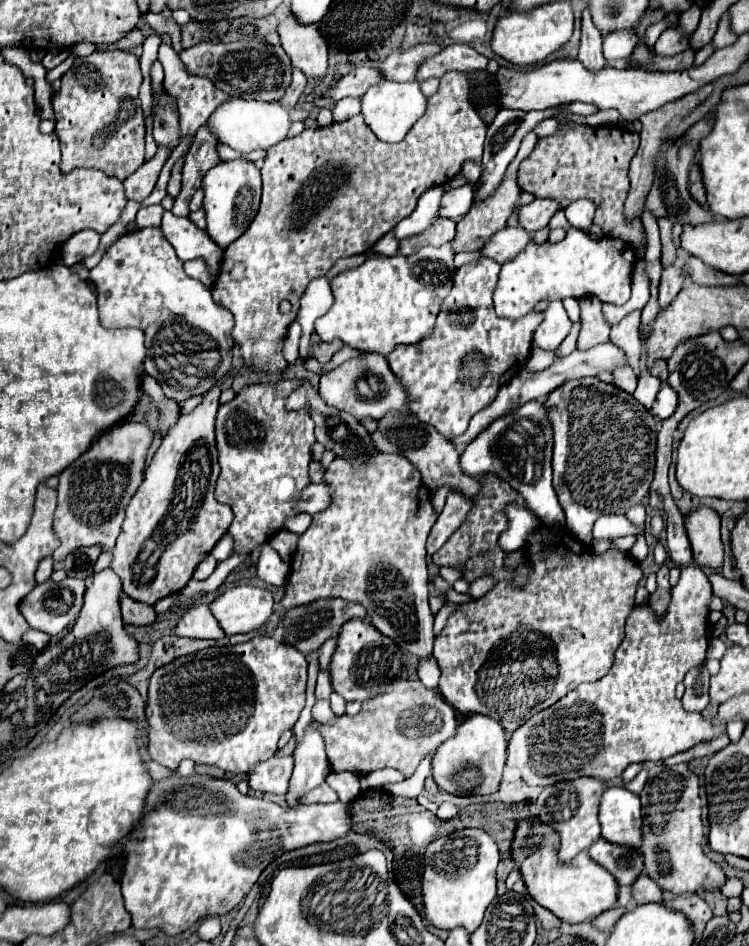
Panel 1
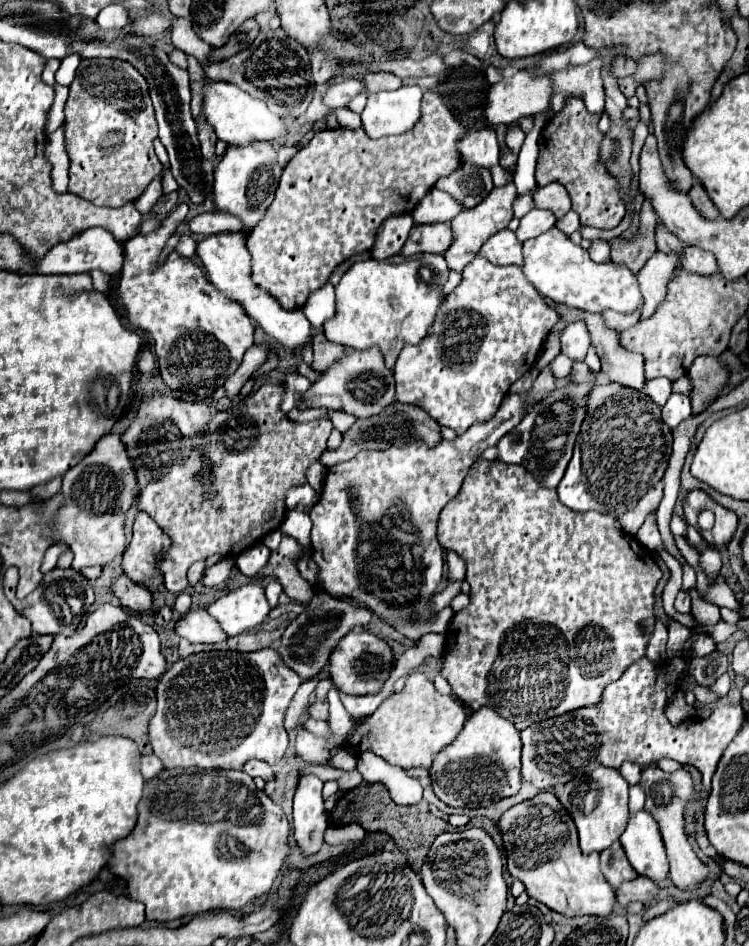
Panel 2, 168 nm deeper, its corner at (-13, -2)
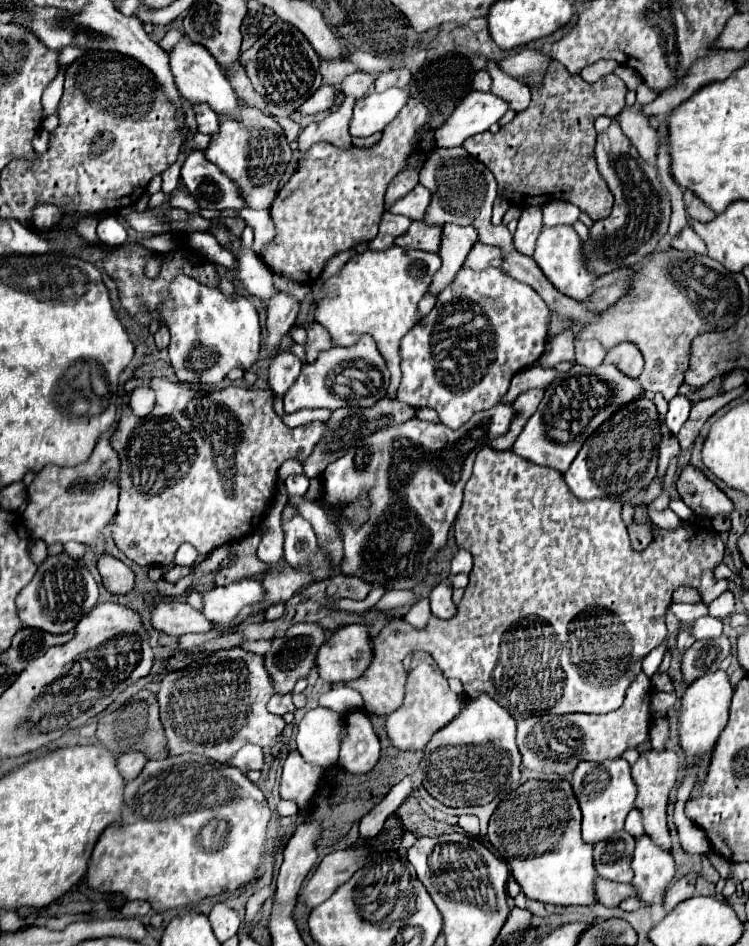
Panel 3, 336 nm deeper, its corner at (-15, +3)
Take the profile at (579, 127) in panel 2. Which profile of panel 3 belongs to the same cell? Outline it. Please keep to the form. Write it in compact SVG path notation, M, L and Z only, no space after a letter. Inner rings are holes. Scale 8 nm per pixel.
M556 61L550 63L544 83L538 91L532 91L532 103L526 111L516 113L516 117L500 127L496 135L490 131L472 135L464 141L464 149L482 161L496 177L498 181L498 195L506 197L512 205L524 207L524 205L542 205L554 199L562 199L568 203L574 203L582 213L590 215L592 221L604 219L610 215L614 197L606 185L606 181L600 177L594 161L594 119L602 113L607 113L607 106L613 105L613 113L620 113L625 106L625 97L628 91L624 81L608 73L596 83L586 83L580 75L572 75Z

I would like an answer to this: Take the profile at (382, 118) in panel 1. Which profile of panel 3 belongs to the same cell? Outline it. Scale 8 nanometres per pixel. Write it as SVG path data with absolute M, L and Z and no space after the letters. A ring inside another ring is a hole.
M392 87L382 93L370 93L356 101L354 117L350 123L350 135L368 137L382 131L408 103L410 91L404 87Z

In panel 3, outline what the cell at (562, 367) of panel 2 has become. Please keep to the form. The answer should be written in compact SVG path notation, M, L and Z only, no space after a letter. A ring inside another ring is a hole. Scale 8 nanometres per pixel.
M532 365L528 369L524 369L520 375L516 375L510 383L508 393L502 397L504 403L512 403L520 393L534 389L534 387L548 387L552 383L552 379L556 379L556 375L560 375L556 369L542 369L538 365Z

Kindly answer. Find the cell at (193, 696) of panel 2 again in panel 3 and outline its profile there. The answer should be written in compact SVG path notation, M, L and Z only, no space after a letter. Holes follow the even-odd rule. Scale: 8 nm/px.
M230 647L214 651L202 659L192 661L188 667L168 673L158 691L160 703L160 721L164 725L164 735L168 741L168 755L176 757L182 753L198 753L208 759L228 763L228 759L244 745L252 743L258 747L272 747L284 731L284 723L280 715L274 715L266 709L270 697L276 691L272 689L272 677L264 671L262 655L244 651L242 647Z

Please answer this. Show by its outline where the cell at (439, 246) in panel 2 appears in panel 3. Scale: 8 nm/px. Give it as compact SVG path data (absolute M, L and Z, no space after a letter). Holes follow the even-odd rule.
M412 221L410 229L396 239L396 245L402 249L422 249L430 253L438 253L442 239L440 225L428 225L424 221Z

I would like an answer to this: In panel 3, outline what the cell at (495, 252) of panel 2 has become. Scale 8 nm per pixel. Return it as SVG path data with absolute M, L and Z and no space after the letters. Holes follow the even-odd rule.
M476 243L466 259L466 267L472 269L484 269L484 267L500 267L500 263L504 263L504 251L500 251L500 247L488 247L484 243Z

